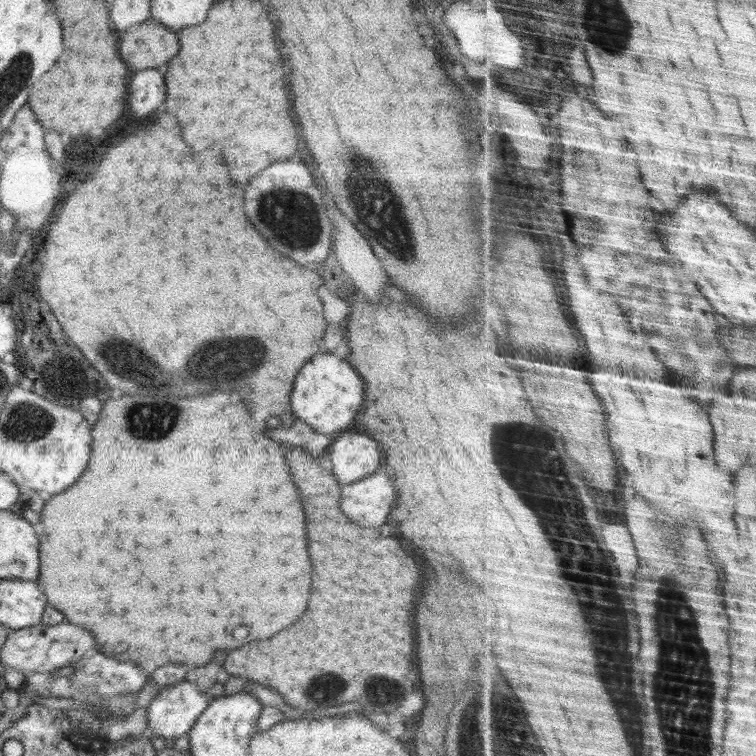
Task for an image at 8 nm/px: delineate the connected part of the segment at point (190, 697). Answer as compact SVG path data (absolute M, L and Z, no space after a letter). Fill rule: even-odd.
M189 679L160 690L146 708L153 737L176 740L188 734L208 704L205 691Z

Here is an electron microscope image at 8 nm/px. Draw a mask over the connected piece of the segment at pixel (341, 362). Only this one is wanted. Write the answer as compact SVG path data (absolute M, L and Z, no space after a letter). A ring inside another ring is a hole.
M320 352L298 371L290 394L290 406L296 418L308 423L318 433L336 437L353 423L361 411L365 393L364 381L347 358Z

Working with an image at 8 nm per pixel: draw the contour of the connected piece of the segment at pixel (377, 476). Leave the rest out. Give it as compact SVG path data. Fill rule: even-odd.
M379 469L375 474L356 483L341 486L340 509L352 522L358 522L360 526L380 526L386 522L388 514L394 512L392 506L396 502L397 491L394 489L393 481L389 476Z

